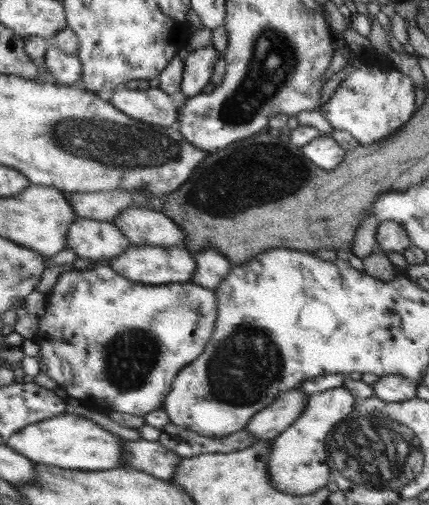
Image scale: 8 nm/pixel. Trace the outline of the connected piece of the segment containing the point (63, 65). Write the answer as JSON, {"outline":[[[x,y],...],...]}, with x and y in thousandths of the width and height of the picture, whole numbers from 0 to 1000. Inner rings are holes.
{"outline":[[[117,87],[103,115],[107,139],[131,154],[135,166],[166,170],[186,158],[191,133],[182,109],[149,105],[140,95]]]}

